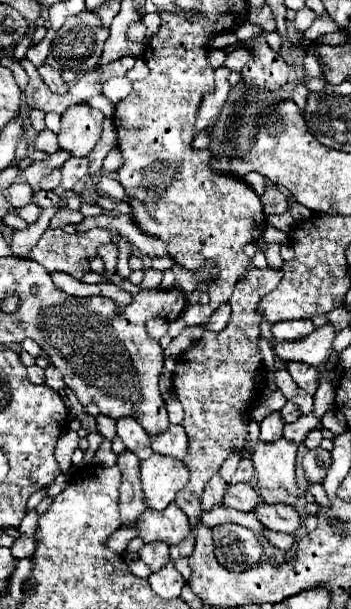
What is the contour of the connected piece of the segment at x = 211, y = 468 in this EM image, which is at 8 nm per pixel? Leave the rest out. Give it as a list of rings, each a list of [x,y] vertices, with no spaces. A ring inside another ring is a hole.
[[[248,269],[234,285],[230,299],[232,317],[228,325],[218,333],[206,331],[190,349],[178,357],[172,379],[174,393],[184,407],[182,427],[190,439],[190,449],[184,457],[190,479],[186,487],[176,493],[174,503],[190,517],[190,525],[196,523],[202,515],[200,495],[204,485],[220,469],[224,459],[244,445],[248,435],[244,423],[240,423],[240,415],[236,415],[236,407],[244,407],[244,403],[248,403],[248,395],[254,395],[254,391],[264,385],[264,367],[258,349],[260,315],[256,313],[256,305],[264,295],[278,287],[282,277],[282,269]],[[256,367],[260,367],[260,375],[256,375]]]

